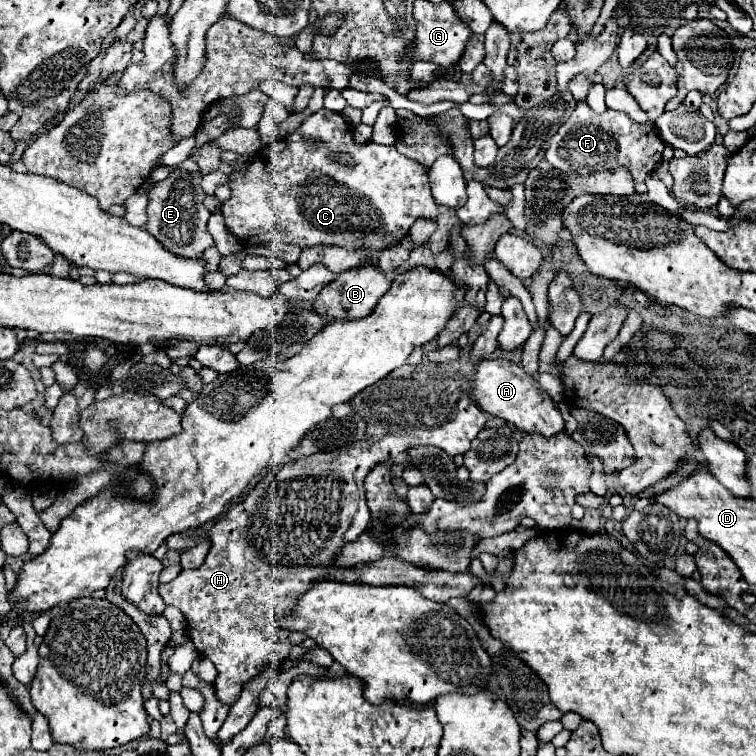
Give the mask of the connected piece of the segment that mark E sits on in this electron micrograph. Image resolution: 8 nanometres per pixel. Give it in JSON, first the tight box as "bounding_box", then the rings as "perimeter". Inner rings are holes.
{"bounding_box":[146,169,214,259],"perimeter":[[[176,169],[168,179],[156,183],[148,195],[146,231],[154,235],[162,243],[162,247],[166,247],[166,251],[184,259],[198,259],[204,249],[214,245],[206,229],[210,211],[206,211],[202,203],[206,193],[202,191],[200,181],[202,177],[198,173],[186,173],[182,169]]]}

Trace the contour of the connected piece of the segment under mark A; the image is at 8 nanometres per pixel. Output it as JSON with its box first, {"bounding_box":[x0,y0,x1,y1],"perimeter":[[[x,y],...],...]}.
{"bounding_box":[474,359,564,437],"perimeter":[[[486,359],[478,363],[474,401],[484,413],[512,423],[518,431],[538,433],[542,437],[552,437],[558,431],[564,431],[564,419],[556,409],[552,397],[538,387],[538,381],[532,375],[528,375],[520,365],[508,360]]]}

